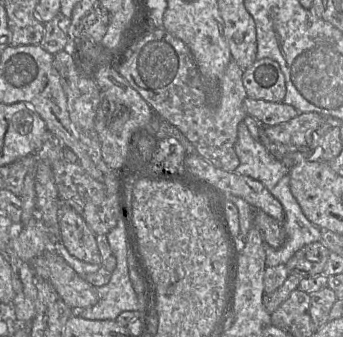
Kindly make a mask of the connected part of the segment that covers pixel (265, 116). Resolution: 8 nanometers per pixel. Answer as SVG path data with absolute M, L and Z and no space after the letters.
M244 99L247 115L254 117L262 126L274 126L296 117L296 108L284 102L270 102L261 99Z

